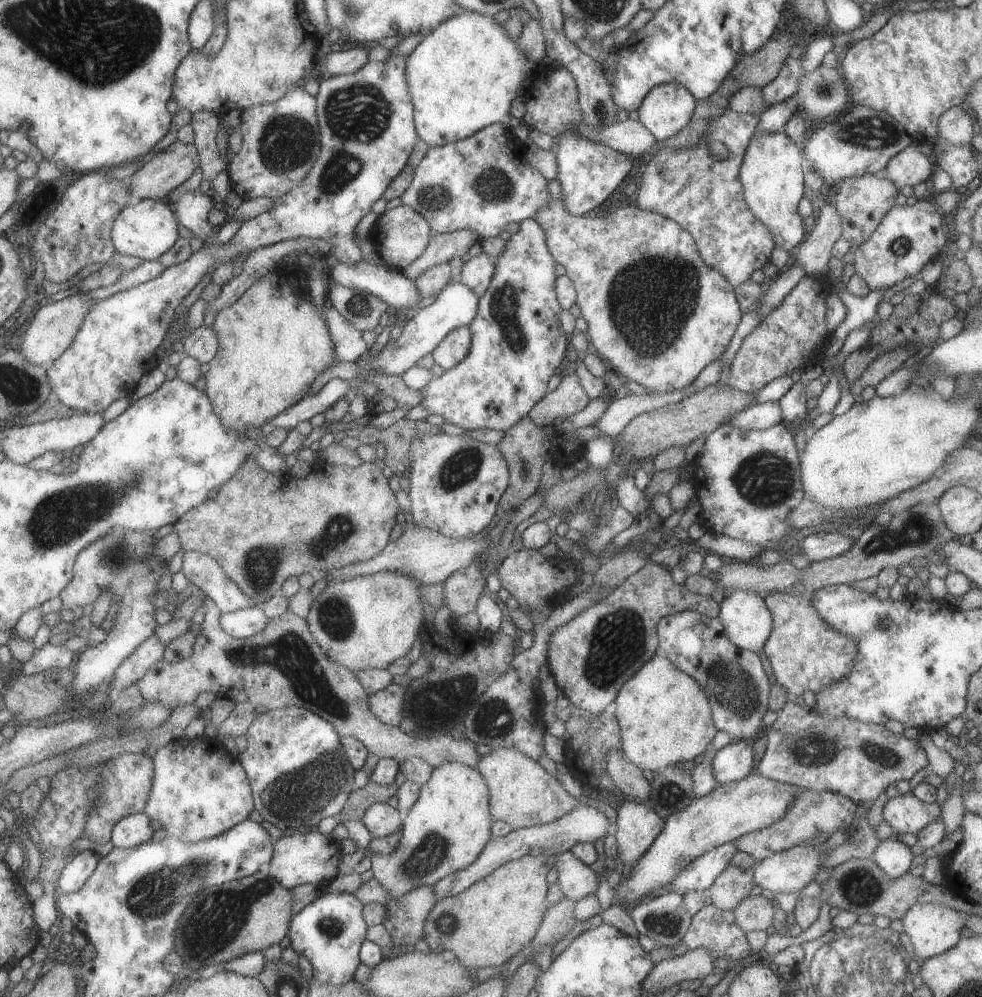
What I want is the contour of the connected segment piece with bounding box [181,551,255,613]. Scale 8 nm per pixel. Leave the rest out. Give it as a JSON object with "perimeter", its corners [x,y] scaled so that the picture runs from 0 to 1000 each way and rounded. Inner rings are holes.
{"perimeter":[[[188,553],[185,558],[185,575],[193,588],[205,591],[225,615],[260,607],[227,574],[223,565],[203,553]]]}

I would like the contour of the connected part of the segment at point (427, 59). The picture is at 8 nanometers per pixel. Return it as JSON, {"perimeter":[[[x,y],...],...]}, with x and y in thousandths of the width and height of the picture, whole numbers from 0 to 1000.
{"perimeter":[[[476,12],[451,21],[435,33],[429,42],[412,57],[412,80],[421,107],[420,117],[427,139],[436,147],[450,147],[465,139],[473,139],[493,126],[508,123],[516,127],[532,143],[538,139],[539,128],[531,119],[518,115],[518,104],[532,94],[535,86],[548,75],[549,66],[537,60],[525,47],[526,42],[513,34],[501,16]]]}

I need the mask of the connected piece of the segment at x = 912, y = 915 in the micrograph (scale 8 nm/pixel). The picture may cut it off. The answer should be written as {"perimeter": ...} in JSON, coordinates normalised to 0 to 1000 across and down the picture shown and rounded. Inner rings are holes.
{"perimeter":[[[936,904],[927,909],[920,918],[920,935],[926,939],[931,951],[931,960],[936,965],[950,958],[958,957],[965,951],[968,951],[978,942],[977,933],[984,926],[983,916],[970,913],[959,907]]]}

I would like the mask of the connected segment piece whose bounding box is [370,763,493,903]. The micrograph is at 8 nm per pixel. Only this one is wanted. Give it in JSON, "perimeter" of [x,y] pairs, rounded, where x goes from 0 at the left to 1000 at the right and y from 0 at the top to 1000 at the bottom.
{"perimeter":[[[453,765],[441,770],[437,782],[428,787],[423,806],[409,821],[404,849],[393,858],[377,855],[379,880],[394,896],[394,906],[428,889],[440,890],[452,879],[478,869],[499,842],[501,818],[497,811],[497,790],[485,770],[469,765]]]}

